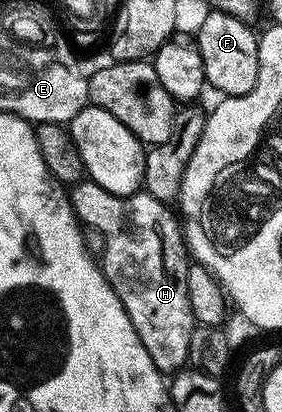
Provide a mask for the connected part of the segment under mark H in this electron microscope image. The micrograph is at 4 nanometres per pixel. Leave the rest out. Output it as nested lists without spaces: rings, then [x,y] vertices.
[[[89,178],[73,185],[68,195],[79,221],[87,229],[95,228],[106,239],[102,260],[100,256],[100,267],[112,290],[116,290],[128,318],[132,318],[132,326],[136,334],[140,334],[140,342],[144,342],[144,350],[148,350],[158,371],[173,374],[185,369],[190,359],[190,343],[196,327],[188,298],[188,274],[192,264],[188,259],[183,225],[177,215],[174,217],[170,213],[171,205],[167,201],[152,198],[152,194],[145,190],[133,192],[131,196],[117,196]]]

